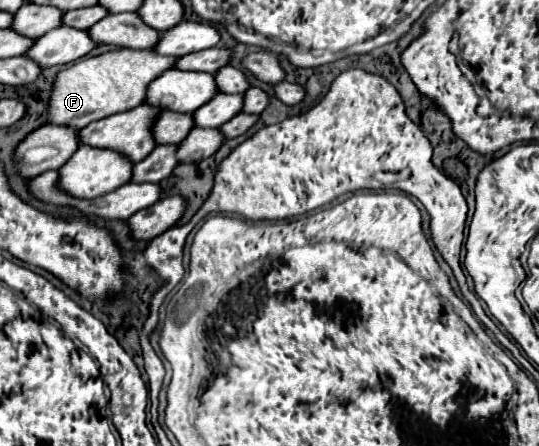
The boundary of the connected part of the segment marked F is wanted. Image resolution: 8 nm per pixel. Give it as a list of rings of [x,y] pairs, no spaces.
[[[117,48],[99,56],[83,58],[73,66],[57,72],[53,90],[47,104],[45,124],[83,128],[95,120],[127,112],[139,106],[145,98],[145,90],[151,80],[155,80],[163,70],[173,68],[177,58],[159,56],[151,50],[129,50]]]

